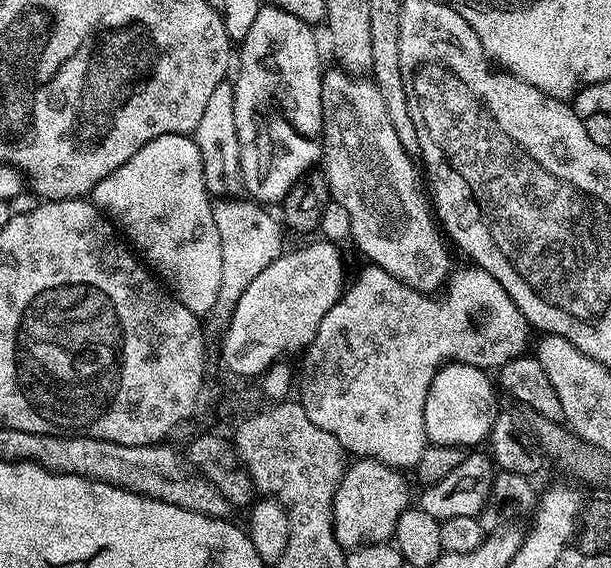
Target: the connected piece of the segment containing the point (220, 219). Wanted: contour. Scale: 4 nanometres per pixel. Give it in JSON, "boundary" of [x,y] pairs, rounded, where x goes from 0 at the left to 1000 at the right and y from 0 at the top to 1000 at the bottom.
{"boundary":[[[357,350],[349,363],[352,398],[358,398],[358,426],[365,433],[365,489],[358,495],[358,525],[355,526],[355,537],[347,546],[347,555],[350,558],[363,556],[363,560],[375,558],[383,539],[386,539],[388,526],[398,518],[404,504],[409,504],[411,496],[430,475],[435,475],[437,468],[450,461],[463,444],[463,437],[460,437],[460,408],[463,410],[463,401],[457,393],[455,382],[452,379],[447,382],[440,375],[445,371],[435,370],[429,361],[408,352],[401,356],[398,352],[375,350]]]}

